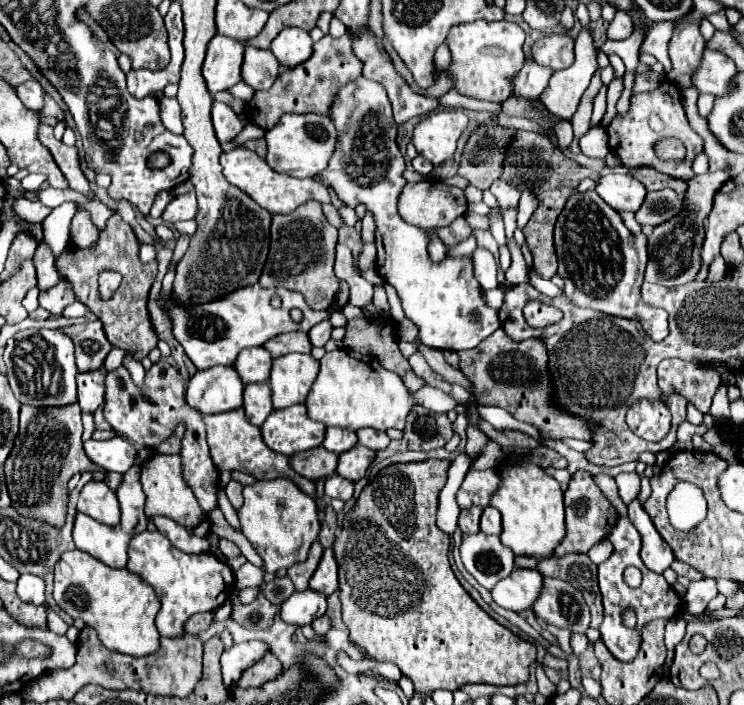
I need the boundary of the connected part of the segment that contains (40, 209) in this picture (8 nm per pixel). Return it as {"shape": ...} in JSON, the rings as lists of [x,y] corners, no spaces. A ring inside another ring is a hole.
{"shape":[[[18,198],[16,200],[16,208],[14,208],[22,218],[26,218],[28,222],[42,222],[48,214],[50,214],[50,208],[42,206],[40,202],[32,202],[32,200],[26,200],[26,198]]]}

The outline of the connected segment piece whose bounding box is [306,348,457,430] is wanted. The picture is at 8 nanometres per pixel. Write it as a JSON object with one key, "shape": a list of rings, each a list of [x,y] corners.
{"shape":[[[344,348],[326,352],[320,360],[320,374],[312,384],[312,390],[306,398],[306,410],[312,420],[318,420],[326,426],[342,426],[350,430],[358,428],[376,428],[402,430],[406,424],[406,416],[414,404],[421,404],[432,412],[447,413],[457,403],[447,393],[438,388],[423,386],[418,392],[406,392],[400,376],[386,368],[372,368],[360,354],[348,352]]]}

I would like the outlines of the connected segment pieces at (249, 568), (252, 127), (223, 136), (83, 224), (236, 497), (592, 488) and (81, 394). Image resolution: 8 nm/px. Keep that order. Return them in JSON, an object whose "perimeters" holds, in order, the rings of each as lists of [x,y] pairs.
{"perimeters":[[[[246,562],[244,566],[240,566],[236,572],[236,586],[238,588],[246,588],[246,586],[260,586],[264,582],[264,570]]],[[[249,123],[233,140],[236,144],[243,144],[248,140],[265,136],[266,131],[256,124]]],[[[213,102],[211,117],[219,142],[230,142],[244,128],[236,112],[228,104]]],[[[80,212],[74,216],[72,220],[72,228],[70,228],[70,240],[74,242],[74,246],[78,248],[88,248],[98,240],[98,230],[94,228],[92,222],[88,222],[88,212]]],[[[228,482],[226,484],[226,488],[224,488],[224,492],[226,492],[226,496],[228,496],[228,500],[232,502],[232,506],[238,510],[240,506],[242,506],[242,484],[240,482]]],[[[578,470],[572,474],[568,482],[568,490],[564,492],[564,506],[566,506],[566,536],[556,548],[558,556],[572,554],[572,552],[588,552],[596,542],[608,536],[608,532],[614,526],[616,510],[608,502],[608,498],[602,494],[602,490],[596,486],[594,478],[586,470]]],[[[94,370],[94,372],[80,372],[78,374],[78,402],[80,408],[84,404],[102,404],[104,402],[104,370]]]]}

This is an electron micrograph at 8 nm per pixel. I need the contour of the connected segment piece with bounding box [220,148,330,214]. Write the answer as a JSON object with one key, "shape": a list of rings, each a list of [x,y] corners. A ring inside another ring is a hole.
{"shape":[[[234,148],[230,152],[224,152],[220,156],[222,168],[224,168],[224,176],[226,180],[240,188],[242,192],[246,192],[250,198],[254,198],[262,208],[266,208],[270,214],[290,214],[294,212],[300,204],[304,204],[306,200],[318,200],[318,202],[330,202],[330,192],[324,184],[320,184],[318,180],[312,178],[290,178],[286,174],[278,174],[274,172],[256,152],[248,150],[248,148]]]}

